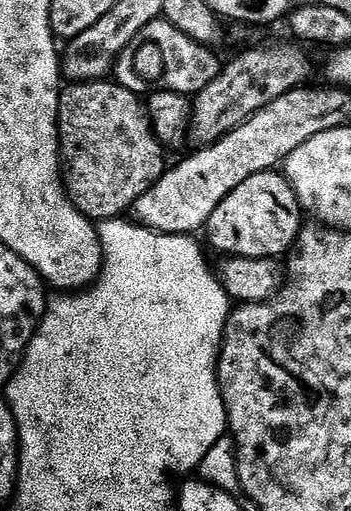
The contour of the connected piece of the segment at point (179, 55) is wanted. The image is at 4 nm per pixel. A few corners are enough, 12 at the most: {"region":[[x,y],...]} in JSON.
{"region":[[138,42],[135,87],[194,96],[216,80],[209,45]]}

